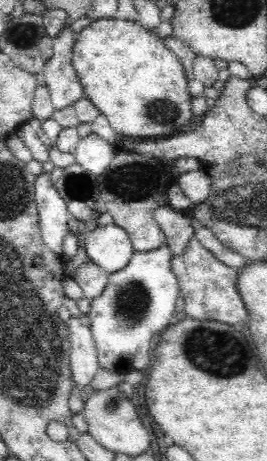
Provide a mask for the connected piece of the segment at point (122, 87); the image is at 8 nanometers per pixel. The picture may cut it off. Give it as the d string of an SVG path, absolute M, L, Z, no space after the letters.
M117 18L98 19L85 26L74 41L72 63L84 95L109 120L120 138L169 137L193 117L187 75L181 61L167 49L164 38L154 35L138 22Z

